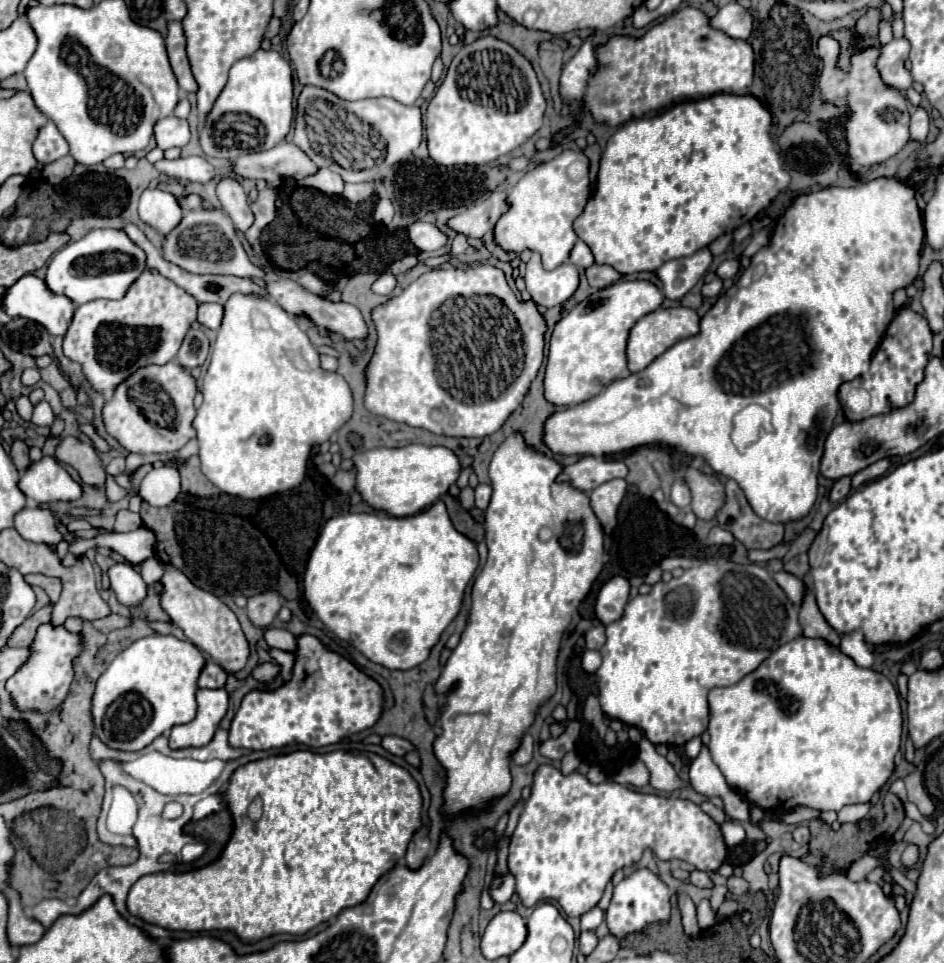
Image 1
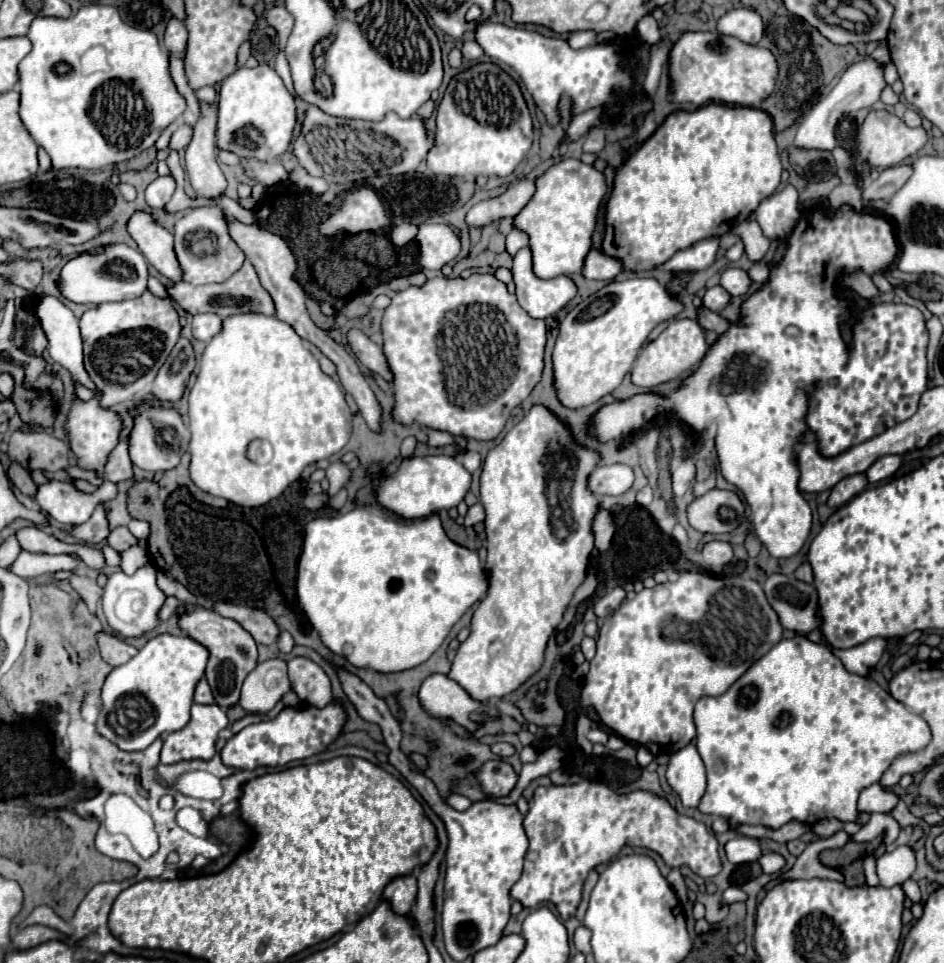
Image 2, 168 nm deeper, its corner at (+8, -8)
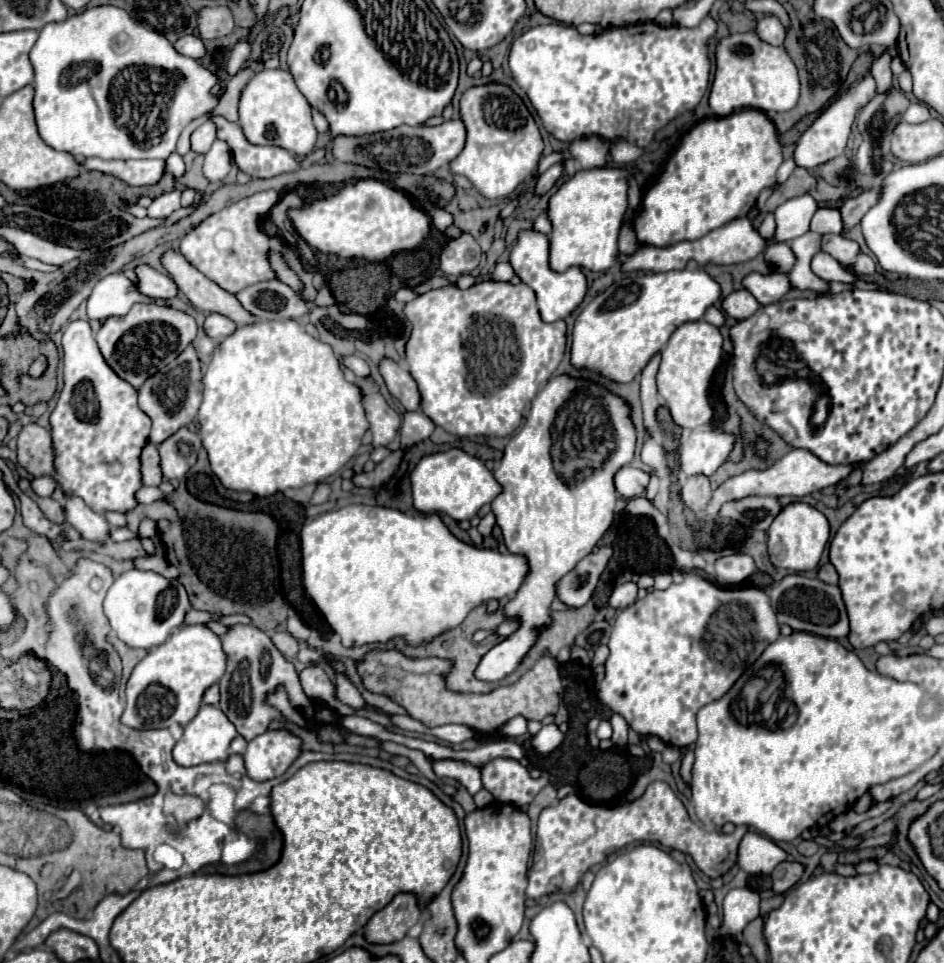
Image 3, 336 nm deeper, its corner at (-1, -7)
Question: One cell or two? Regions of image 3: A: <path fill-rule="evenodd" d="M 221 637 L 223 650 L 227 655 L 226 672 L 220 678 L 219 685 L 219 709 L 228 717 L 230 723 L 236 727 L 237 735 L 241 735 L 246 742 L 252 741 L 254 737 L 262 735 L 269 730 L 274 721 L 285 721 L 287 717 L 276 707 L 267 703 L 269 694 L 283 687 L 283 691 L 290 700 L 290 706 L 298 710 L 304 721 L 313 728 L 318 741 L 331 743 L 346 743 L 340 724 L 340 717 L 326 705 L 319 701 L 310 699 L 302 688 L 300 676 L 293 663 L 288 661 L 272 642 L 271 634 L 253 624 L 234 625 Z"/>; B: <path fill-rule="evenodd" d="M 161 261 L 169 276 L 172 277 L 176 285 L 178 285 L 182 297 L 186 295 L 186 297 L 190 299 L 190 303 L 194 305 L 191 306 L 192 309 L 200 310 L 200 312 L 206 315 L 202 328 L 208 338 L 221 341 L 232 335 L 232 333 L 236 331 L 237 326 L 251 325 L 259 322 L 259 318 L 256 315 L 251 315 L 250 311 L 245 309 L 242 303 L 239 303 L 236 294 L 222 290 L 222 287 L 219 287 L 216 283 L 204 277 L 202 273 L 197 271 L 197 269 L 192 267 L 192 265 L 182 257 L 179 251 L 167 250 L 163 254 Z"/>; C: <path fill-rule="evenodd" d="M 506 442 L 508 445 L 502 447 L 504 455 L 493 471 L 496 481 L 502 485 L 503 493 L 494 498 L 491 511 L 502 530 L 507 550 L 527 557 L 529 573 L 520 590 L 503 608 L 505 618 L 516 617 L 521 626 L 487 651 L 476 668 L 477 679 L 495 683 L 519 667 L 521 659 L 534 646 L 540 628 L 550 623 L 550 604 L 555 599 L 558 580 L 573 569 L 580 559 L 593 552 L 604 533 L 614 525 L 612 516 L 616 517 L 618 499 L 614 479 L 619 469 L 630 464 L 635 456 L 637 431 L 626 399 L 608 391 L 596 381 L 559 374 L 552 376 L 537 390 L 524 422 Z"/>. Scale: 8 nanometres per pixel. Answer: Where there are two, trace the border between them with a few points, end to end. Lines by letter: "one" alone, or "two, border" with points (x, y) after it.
A: one
B: two, border (206, 315), (209, 312), (223, 314), (236, 326)
C: one

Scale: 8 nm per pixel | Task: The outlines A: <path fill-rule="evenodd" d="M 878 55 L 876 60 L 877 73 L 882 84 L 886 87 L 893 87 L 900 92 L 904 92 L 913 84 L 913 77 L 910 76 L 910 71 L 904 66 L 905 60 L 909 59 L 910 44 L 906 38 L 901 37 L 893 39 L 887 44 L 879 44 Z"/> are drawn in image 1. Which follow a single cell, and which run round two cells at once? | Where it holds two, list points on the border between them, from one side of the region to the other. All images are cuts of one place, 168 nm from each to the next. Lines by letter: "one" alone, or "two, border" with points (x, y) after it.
A: one

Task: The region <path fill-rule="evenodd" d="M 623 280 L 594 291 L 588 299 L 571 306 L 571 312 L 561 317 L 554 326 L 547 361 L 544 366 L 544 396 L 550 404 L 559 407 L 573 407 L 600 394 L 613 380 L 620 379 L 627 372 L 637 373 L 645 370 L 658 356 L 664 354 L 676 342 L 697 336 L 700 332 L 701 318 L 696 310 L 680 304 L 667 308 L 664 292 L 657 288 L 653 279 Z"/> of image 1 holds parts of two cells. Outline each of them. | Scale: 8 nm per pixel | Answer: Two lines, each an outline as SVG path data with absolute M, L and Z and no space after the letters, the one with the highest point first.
M647 277L638 280L623 280L614 282L609 286L594 291L588 299L584 299L579 304L571 306L571 312L561 317L560 321L554 326L547 361L544 366L544 396L550 404L559 407L573 407L600 394L605 386L613 380L627 374L627 341L633 325L643 316L656 312L665 306L667 299L664 292L657 288L653 279L647 282Z
M680 304L669 305L675 308L667 308L668 305L651 312L638 320L629 333L627 341L627 372L637 373L645 370L658 356L664 354L668 348L676 342L697 336L700 332L701 318L696 310L686 308Z

